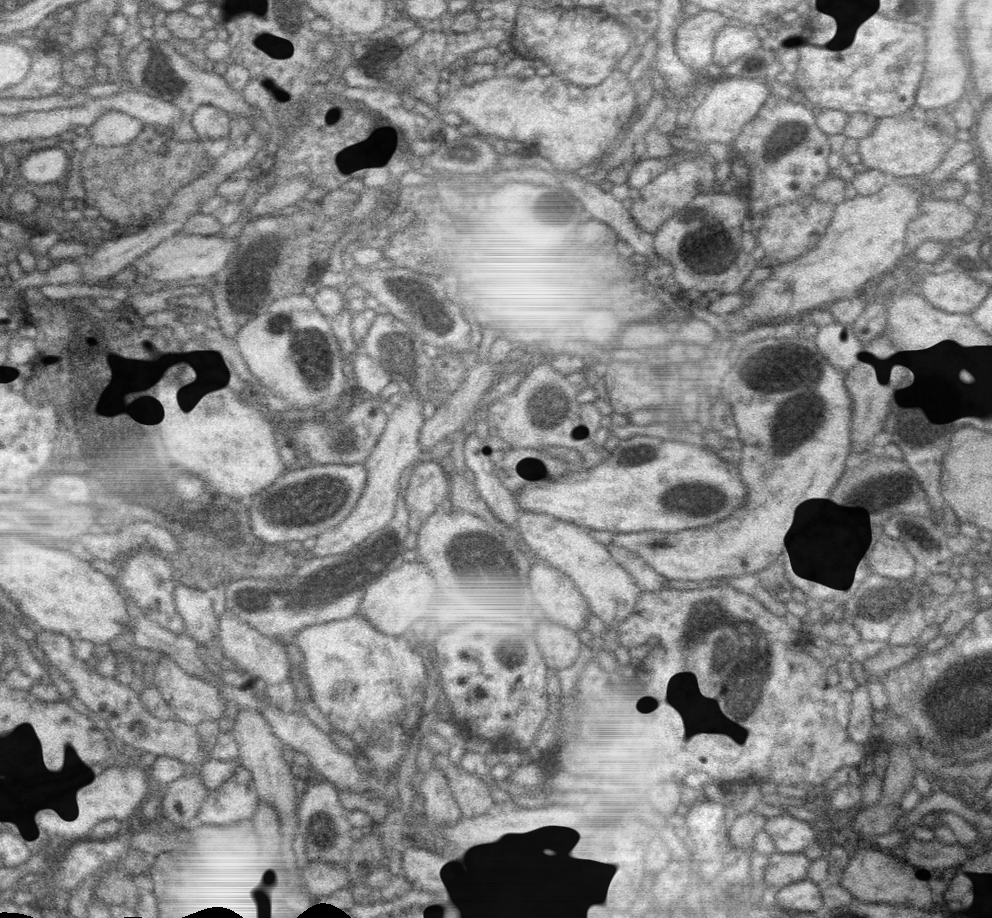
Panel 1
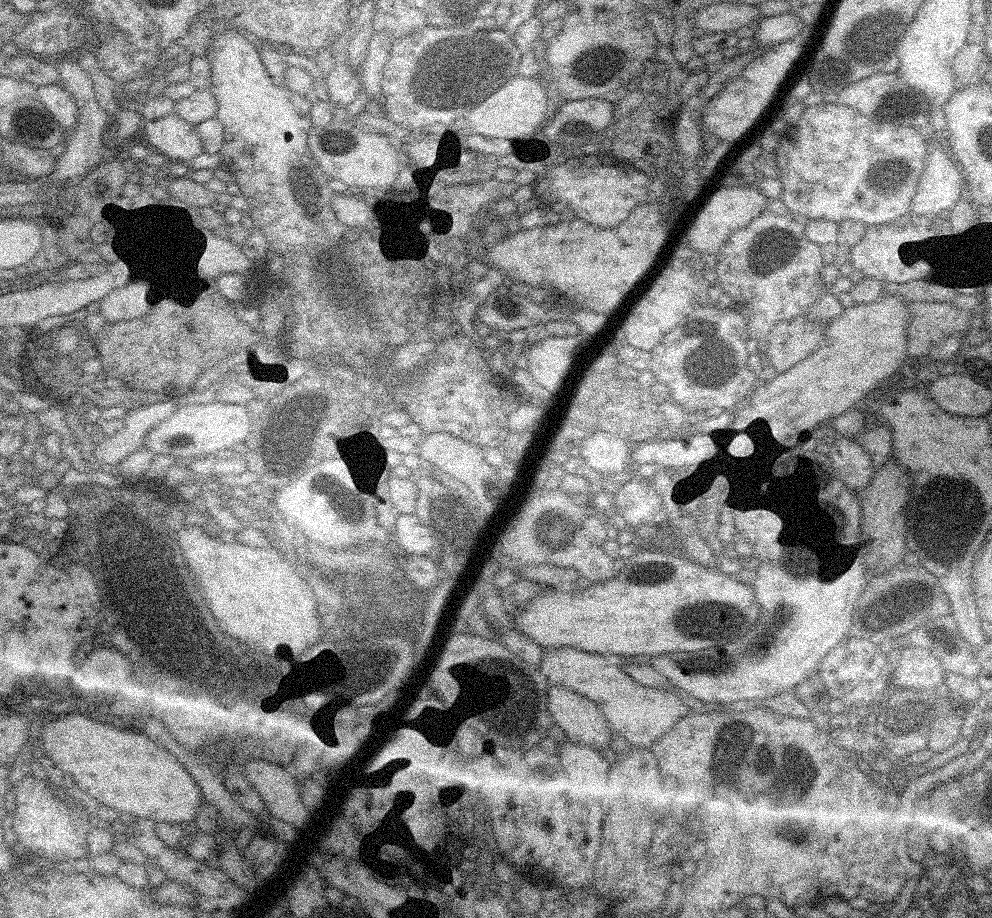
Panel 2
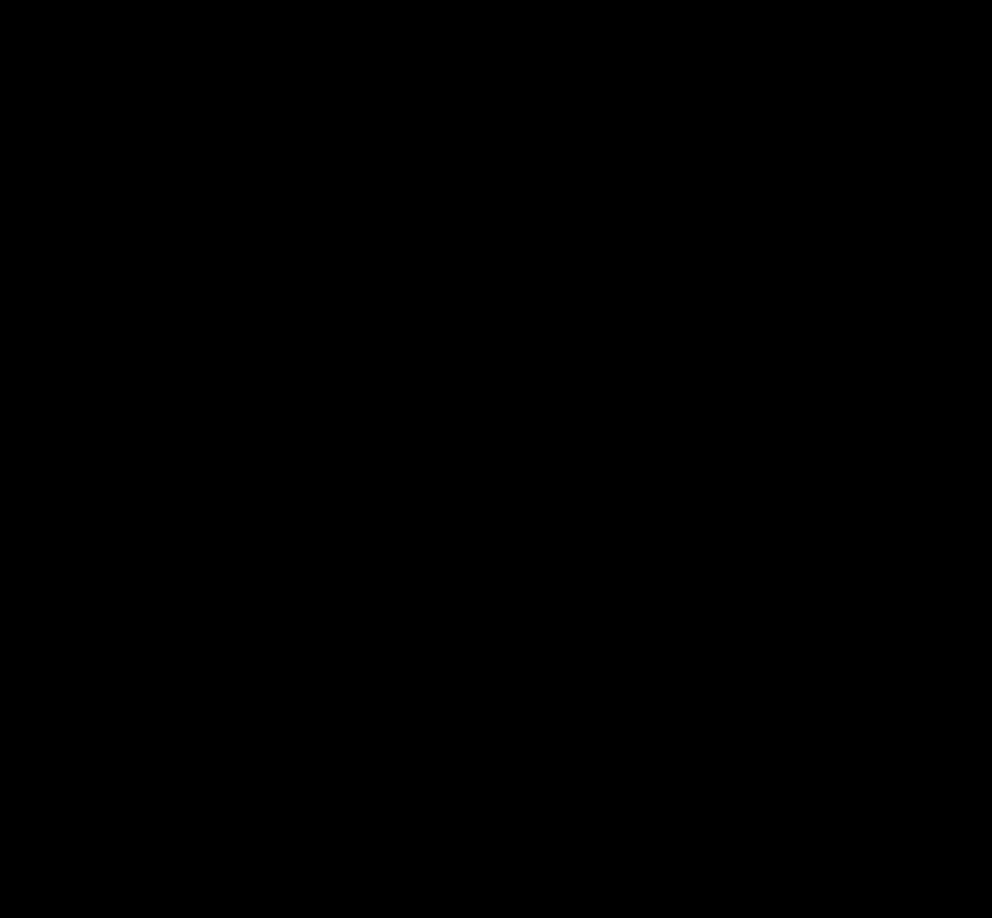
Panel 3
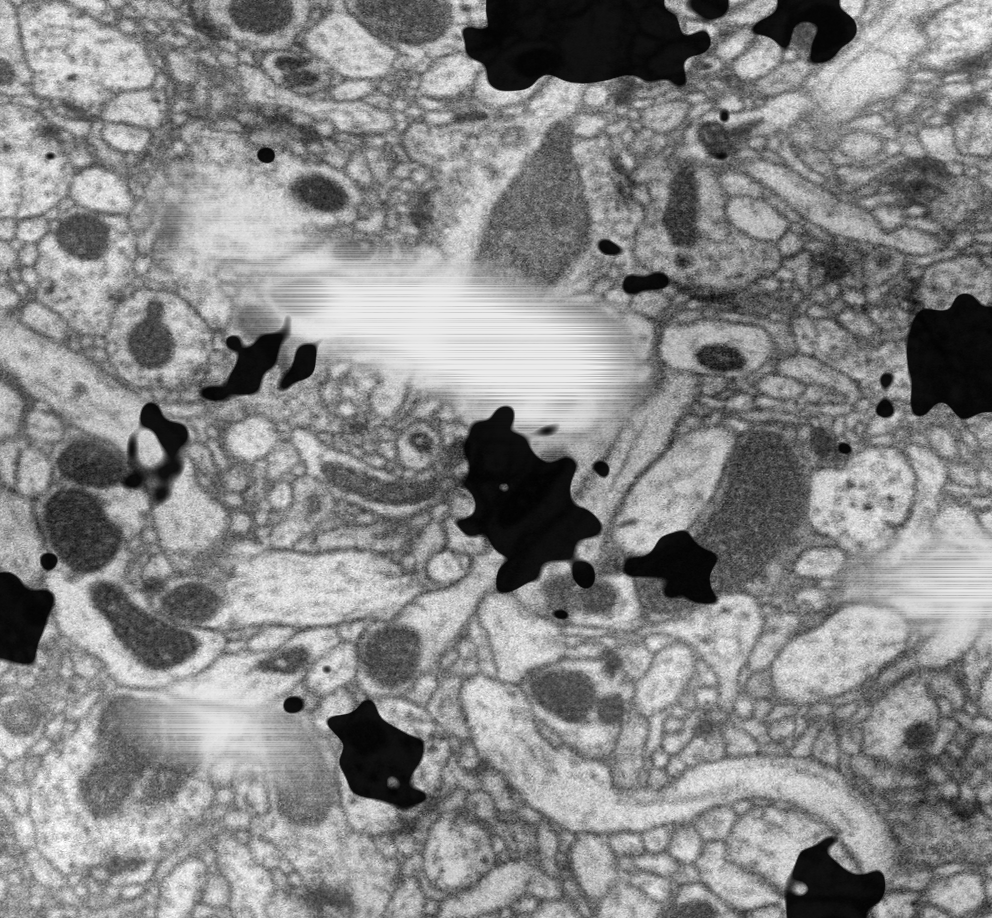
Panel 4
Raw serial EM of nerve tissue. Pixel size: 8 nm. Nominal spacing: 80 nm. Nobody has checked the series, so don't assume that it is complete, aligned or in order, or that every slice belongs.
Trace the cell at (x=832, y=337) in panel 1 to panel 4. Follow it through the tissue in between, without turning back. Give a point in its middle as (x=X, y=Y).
(x=33, y=474)

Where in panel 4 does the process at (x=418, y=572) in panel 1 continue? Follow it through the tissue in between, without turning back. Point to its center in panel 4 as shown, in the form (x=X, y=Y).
(x=577, y=793)

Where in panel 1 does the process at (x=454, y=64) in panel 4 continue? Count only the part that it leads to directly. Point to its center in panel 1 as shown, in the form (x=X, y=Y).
(x=426, y=4)

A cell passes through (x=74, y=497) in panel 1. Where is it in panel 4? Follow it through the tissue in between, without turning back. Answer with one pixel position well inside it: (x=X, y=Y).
(x=825, y=563)

